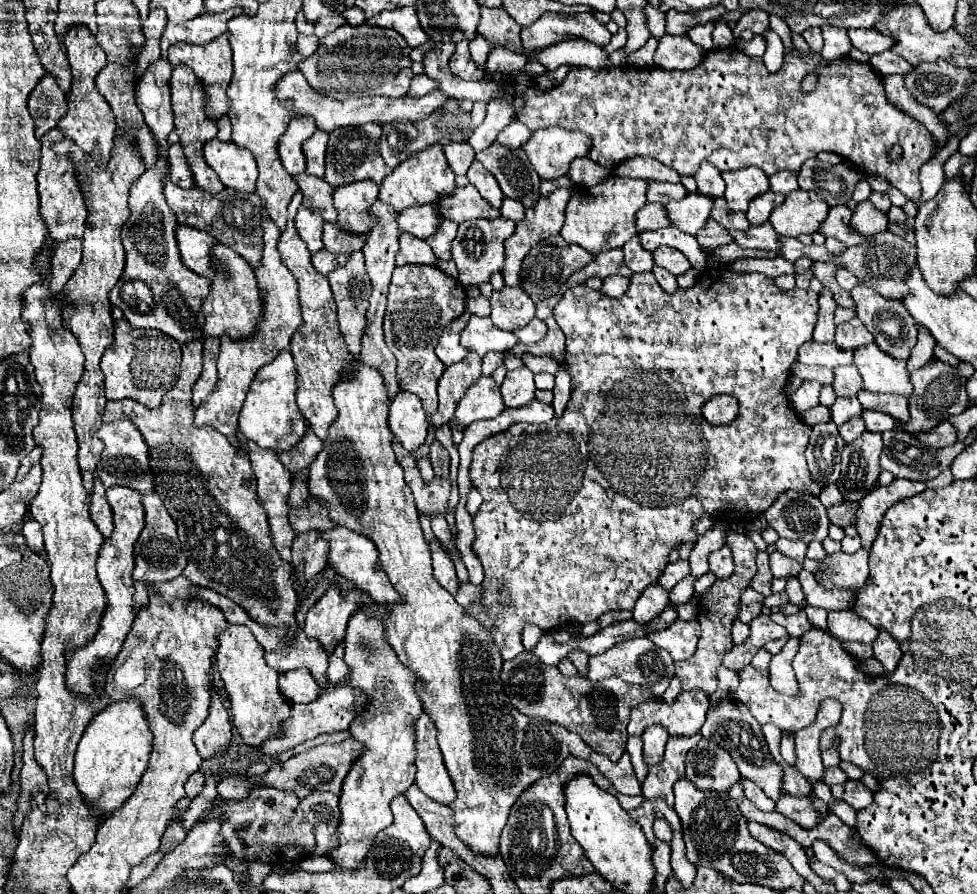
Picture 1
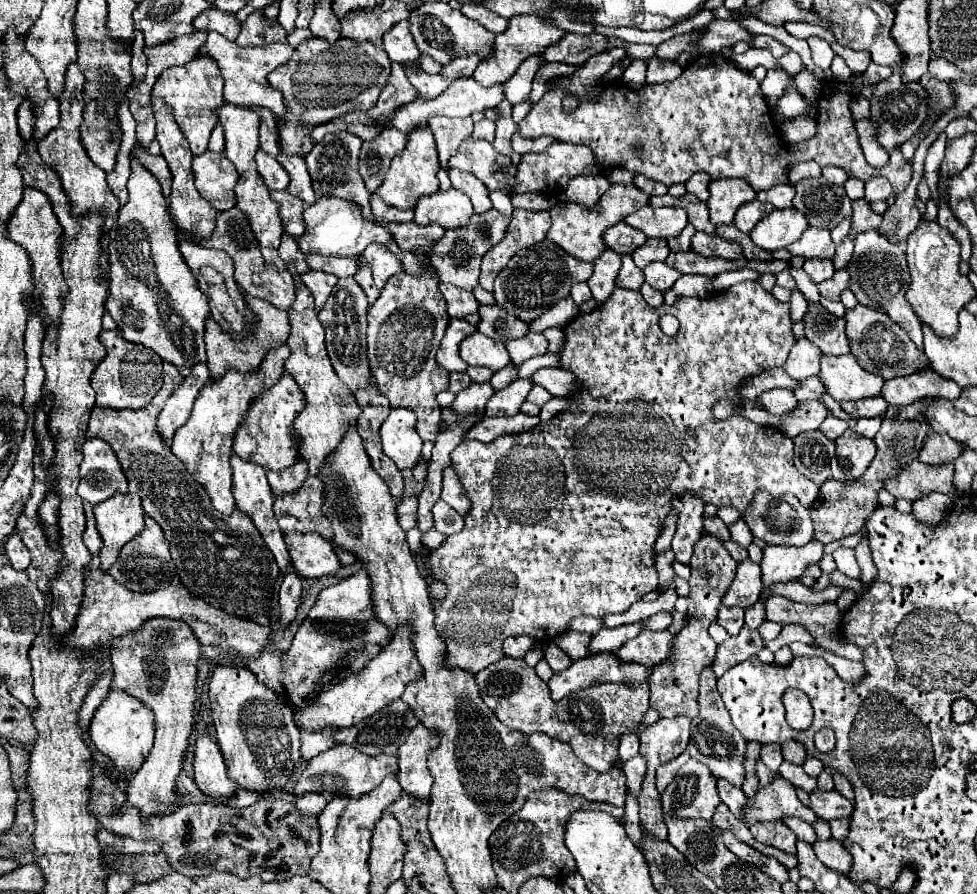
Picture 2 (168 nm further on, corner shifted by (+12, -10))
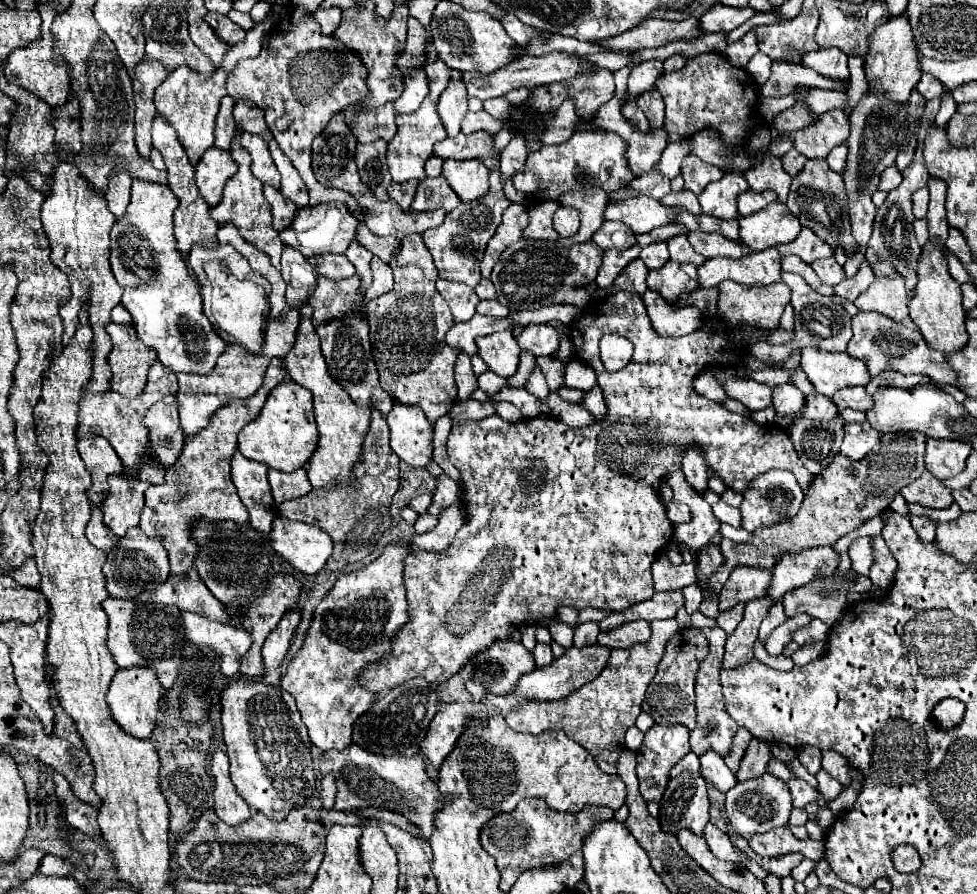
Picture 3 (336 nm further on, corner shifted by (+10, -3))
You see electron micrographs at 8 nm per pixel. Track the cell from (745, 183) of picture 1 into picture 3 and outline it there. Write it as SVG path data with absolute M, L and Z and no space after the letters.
M724 173L722 181L710 183L700 195L700 207L702 213L718 217L718 219L736 219L736 199L740 193L748 189L748 183L744 175L740 173Z

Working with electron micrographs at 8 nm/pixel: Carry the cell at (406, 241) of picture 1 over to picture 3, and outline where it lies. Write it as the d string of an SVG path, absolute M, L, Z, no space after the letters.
M374 257L370 261L370 269L372 269L372 285L366 289L366 299L376 299L388 291L392 291L394 287L394 281L392 281L392 269L378 261L378 257Z

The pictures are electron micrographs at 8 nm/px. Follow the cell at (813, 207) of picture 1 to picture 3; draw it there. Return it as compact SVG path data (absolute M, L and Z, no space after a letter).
M774 201L774 205L768 205L766 209L754 215L740 217L738 223L740 223L740 233L738 233L740 241L752 253L758 253L782 243L790 243L794 241L794 237L798 237L802 229L798 219L790 215L786 205L778 201Z

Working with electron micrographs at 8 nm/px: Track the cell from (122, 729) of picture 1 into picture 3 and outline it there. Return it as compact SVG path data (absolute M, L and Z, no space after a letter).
M128 667L128 669L118 669L118 673L112 679L106 699L110 705L112 717L126 729L126 733L130 733L132 737L138 737L138 739L148 739L156 725L156 715L160 709L162 695L164 695L164 687L158 683L154 669Z

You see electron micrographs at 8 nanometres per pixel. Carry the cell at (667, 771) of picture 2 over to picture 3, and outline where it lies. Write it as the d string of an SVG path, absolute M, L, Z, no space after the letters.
M688 753L682 761L678 761L678 765L674 765L674 769L672 769L670 773L672 773L672 777L676 777L676 775L680 775L680 773L684 773L684 771L698 773L698 769L700 769L700 761L698 761L698 757L696 757L694 753Z

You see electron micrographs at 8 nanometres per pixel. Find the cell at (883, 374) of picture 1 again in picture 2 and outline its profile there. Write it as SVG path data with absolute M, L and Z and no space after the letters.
M852 354L824 356L820 378L826 384L828 394L838 402L876 398L884 386L884 378L860 368Z

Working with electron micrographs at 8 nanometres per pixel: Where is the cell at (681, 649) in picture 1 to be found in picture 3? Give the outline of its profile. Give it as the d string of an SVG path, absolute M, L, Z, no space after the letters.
M638 619L638 621L628 621L606 633L600 633L598 645L604 645L610 649L628 649L628 647L648 641L648 639L650 639L650 623Z

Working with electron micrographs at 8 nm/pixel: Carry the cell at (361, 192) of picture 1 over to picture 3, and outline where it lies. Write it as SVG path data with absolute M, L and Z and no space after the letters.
M328 203L328 205L316 205L316 207L304 207L296 213L290 227L280 231L280 239L284 245L298 249L304 257L322 255L322 253L344 253L346 245L354 241L358 221L350 217L346 205L342 203Z

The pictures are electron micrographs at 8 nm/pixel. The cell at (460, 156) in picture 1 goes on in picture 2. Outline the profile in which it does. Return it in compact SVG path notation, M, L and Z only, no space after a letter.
M432 116L432 120L428 120L428 126L430 126L430 130L434 134L434 140L436 140L440 166L444 170L450 170L448 168L450 156L454 156L460 142L472 134L472 118Z

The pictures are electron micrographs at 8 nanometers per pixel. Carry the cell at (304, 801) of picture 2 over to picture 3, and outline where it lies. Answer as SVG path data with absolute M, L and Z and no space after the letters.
M328 773L322 779L322 795L320 795L320 801L322 801L322 805L326 809L332 809L334 807L334 799L336 799L336 781L334 781L334 775Z

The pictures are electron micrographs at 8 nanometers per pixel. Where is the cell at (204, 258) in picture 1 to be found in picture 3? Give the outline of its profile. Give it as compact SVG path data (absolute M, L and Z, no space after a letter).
M196 245L188 255L188 267L200 281L204 315L210 319L216 333L226 343L242 345L250 353L258 355L266 323L270 319L270 283L262 279L256 271L252 271L248 261L232 245L224 245L218 249Z

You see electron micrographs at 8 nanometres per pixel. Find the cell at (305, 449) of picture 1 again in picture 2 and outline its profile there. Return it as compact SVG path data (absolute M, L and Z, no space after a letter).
M298 458L290 468L284 468L280 472L268 472L268 482L272 486L272 492L280 496L300 488L306 476L308 476L308 462L304 458Z

